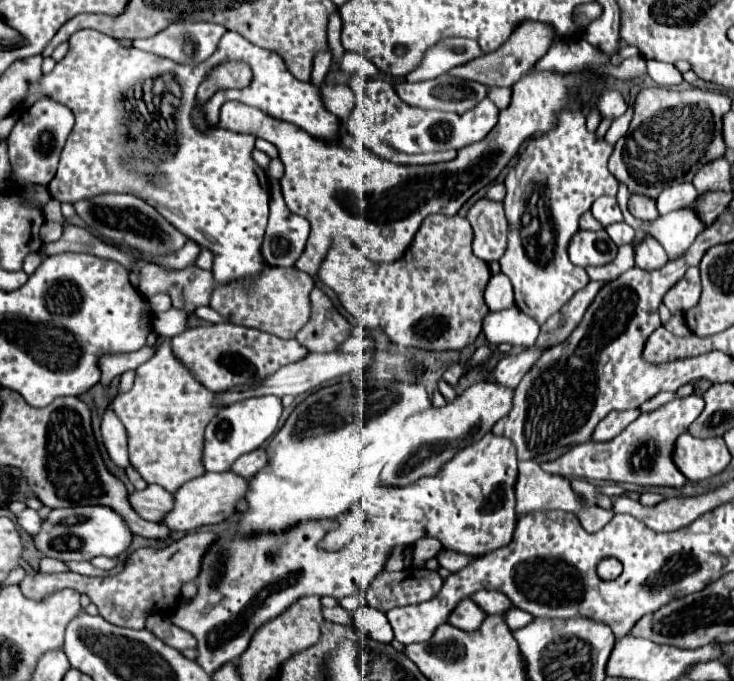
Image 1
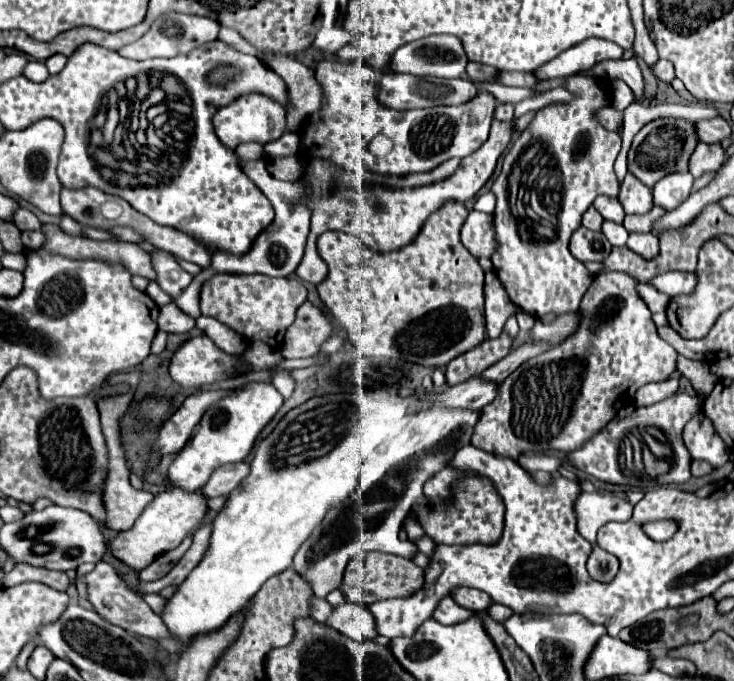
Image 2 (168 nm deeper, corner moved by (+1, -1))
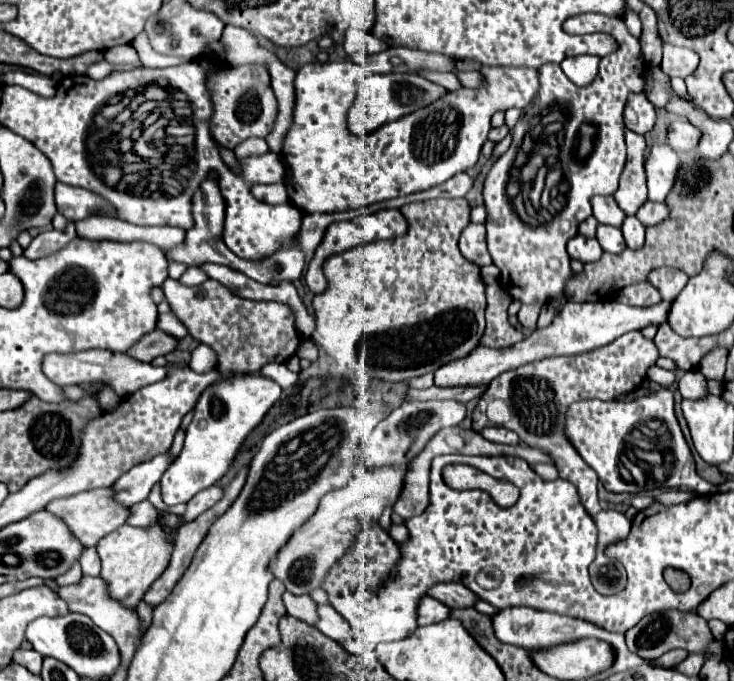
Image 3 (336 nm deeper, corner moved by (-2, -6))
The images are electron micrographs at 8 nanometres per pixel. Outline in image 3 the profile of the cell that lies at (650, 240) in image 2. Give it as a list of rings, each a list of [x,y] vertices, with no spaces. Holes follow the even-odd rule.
[[[634,215],[624,219],[620,231],[630,249],[640,249],[640,245],[644,245],[644,225]]]

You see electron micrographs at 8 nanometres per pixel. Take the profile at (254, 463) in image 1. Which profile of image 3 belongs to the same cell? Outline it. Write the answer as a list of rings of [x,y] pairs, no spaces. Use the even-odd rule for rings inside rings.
[[[212,485],[212,487],[208,487],[208,489],[196,493],[196,495],[186,503],[186,511],[184,511],[184,515],[182,515],[182,521],[184,521],[184,523],[194,521],[200,513],[204,513],[206,509],[210,509],[216,501],[220,501],[222,491],[224,491],[224,489]]]

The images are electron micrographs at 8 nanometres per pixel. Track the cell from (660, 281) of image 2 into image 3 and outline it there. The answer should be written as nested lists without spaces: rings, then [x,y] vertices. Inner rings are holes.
[[[658,267],[648,273],[648,281],[660,291],[662,299],[674,301],[678,293],[684,289],[684,285],[688,283],[688,275],[672,267]]]

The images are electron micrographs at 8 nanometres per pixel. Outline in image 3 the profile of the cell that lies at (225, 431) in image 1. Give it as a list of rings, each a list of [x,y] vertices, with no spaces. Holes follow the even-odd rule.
[[[232,375],[208,385],[194,409],[194,419],[186,431],[180,457],[166,469],[160,481],[162,499],[168,507],[188,503],[198,491],[214,485],[230,469],[236,449],[244,437],[262,421],[266,411],[278,401],[282,389],[276,381],[262,375]]]

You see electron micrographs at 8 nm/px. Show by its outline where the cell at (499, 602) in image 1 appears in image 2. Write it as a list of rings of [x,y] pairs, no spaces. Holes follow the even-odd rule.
[[[455,588],[451,592],[451,598],[467,608],[467,610],[475,610],[475,612],[487,612],[487,608],[493,604],[493,600],[481,592],[481,590],[473,590],[473,588]]]

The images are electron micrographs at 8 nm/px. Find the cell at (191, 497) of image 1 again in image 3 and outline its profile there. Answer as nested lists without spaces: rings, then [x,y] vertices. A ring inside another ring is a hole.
[[[154,523],[148,529],[122,525],[120,529],[102,537],[96,549],[102,559],[100,579],[106,581],[108,597],[112,597],[114,601],[120,601],[128,609],[136,609],[144,593],[148,591],[148,587],[164,573],[170,553],[174,549],[174,543],[170,541],[170,535],[158,523]]]

